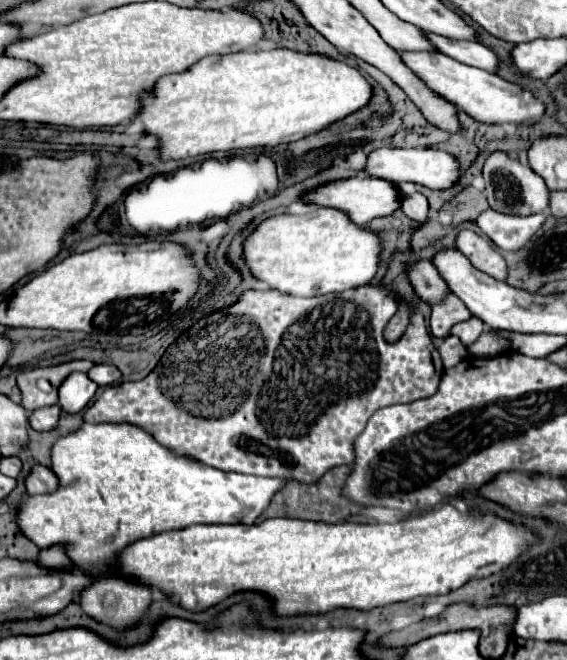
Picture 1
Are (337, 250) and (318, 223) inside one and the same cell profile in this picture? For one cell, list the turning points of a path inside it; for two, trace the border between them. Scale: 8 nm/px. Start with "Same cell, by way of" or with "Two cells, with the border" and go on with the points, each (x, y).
Same cell, by way of (327, 243)

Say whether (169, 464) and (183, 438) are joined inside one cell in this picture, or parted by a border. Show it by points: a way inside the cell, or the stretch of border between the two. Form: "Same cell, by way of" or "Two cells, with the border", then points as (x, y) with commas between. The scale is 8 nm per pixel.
Two cells, with the border (101, 424), (128, 423), (139, 426), (143, 431), (151, 434), (163, 447), (170, 449), (179, 457), (195, 460), (224, 472), (237, 472), (254, 476)

